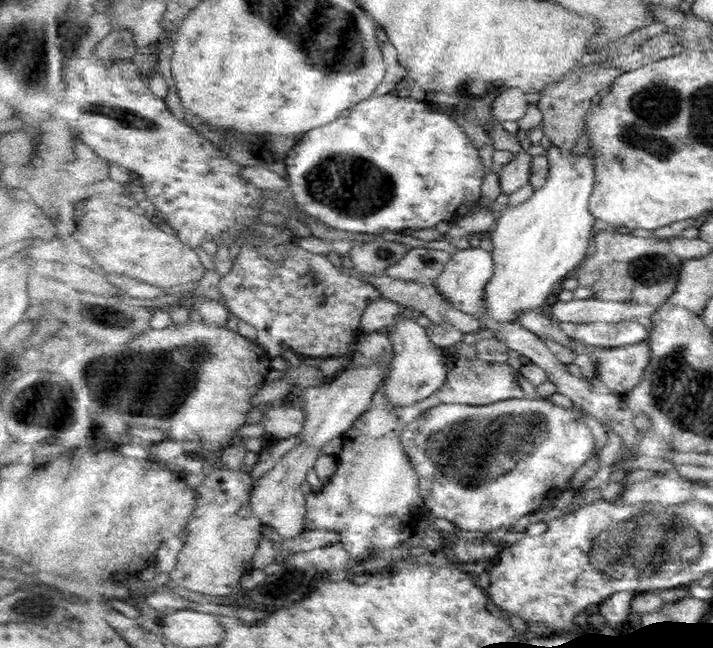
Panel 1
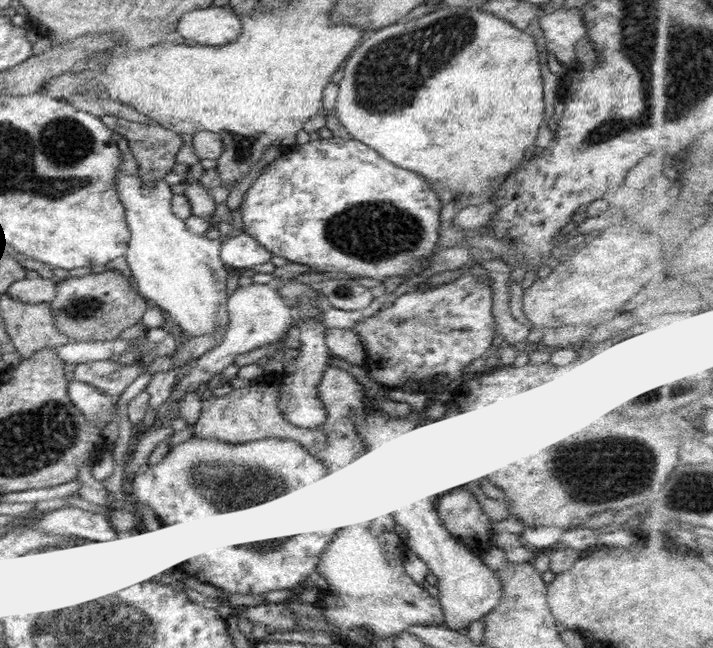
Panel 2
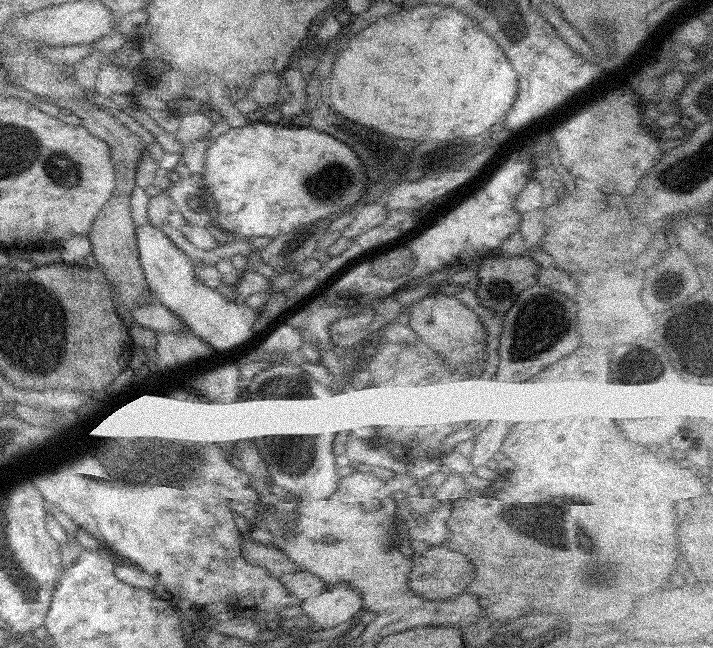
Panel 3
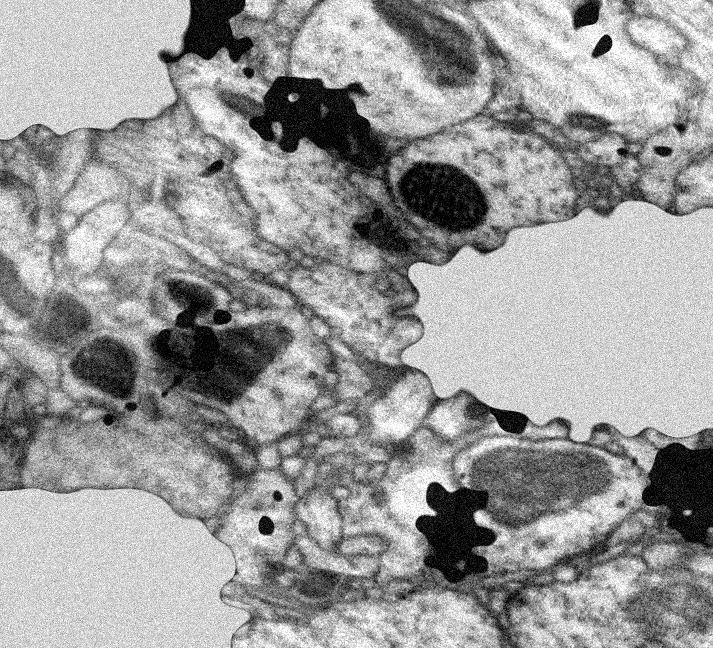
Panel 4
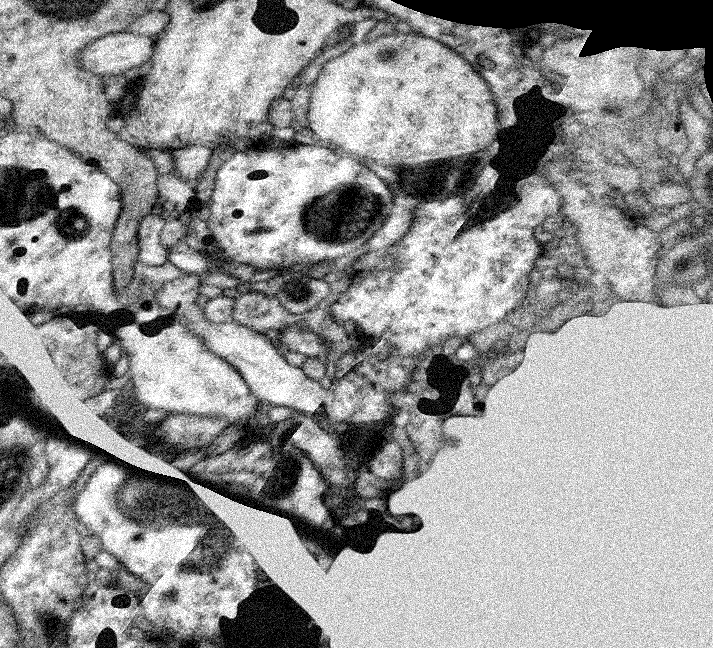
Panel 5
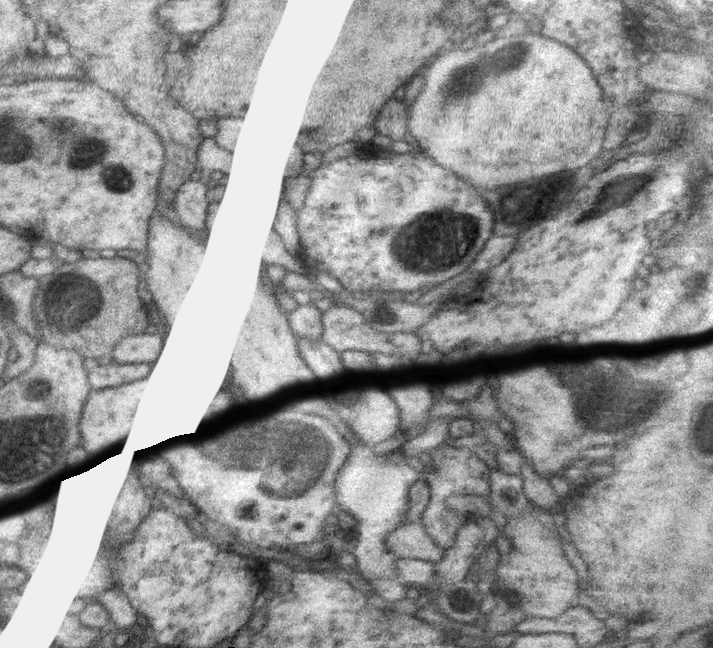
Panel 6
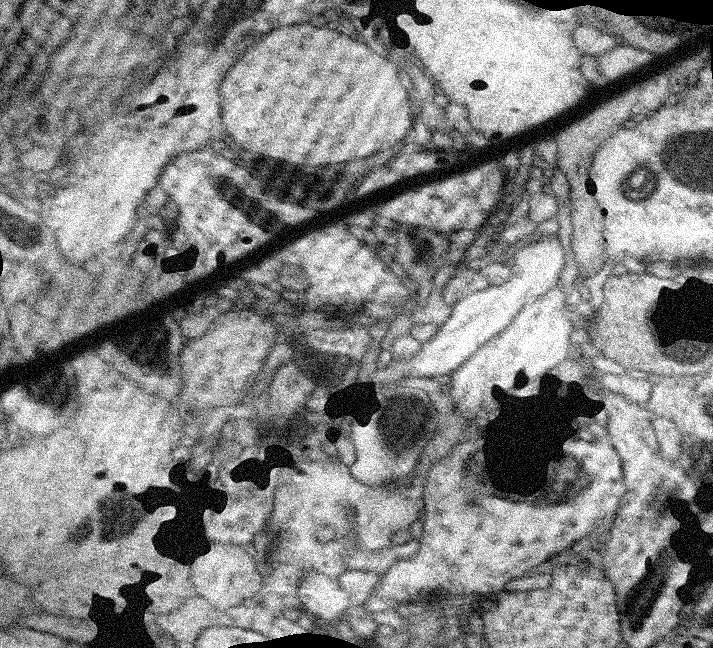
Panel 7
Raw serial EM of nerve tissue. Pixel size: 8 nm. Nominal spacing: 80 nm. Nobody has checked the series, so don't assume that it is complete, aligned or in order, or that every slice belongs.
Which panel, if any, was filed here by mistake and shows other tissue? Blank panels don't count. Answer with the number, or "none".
none

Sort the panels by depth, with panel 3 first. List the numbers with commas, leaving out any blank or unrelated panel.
3, 7, 5, 6, 4, 1, 2

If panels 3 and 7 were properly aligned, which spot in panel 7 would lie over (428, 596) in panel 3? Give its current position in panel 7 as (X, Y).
(238, 600)

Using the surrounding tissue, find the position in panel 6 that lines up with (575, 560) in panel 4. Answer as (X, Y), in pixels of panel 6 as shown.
(210, 522)

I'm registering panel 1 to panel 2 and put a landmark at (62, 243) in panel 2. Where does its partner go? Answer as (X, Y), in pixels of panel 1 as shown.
(660, 204)

